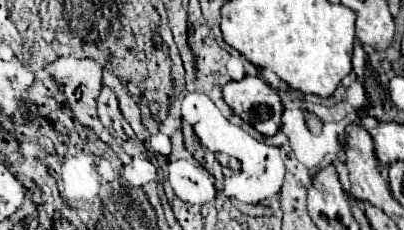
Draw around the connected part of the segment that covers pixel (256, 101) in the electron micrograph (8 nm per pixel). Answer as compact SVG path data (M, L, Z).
M244 77L242 81L230 81L222 87L226 105L250 123L262 135L276 135L280 131L282 103L278 91L274 91L262 77Z

